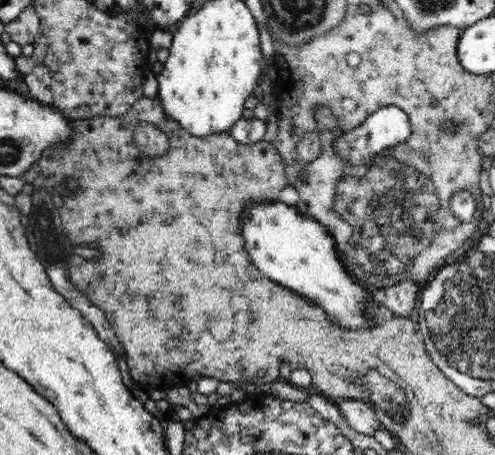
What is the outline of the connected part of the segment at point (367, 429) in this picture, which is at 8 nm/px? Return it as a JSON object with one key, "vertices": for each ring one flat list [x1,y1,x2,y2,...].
{"vertices":[[338,400,336,405,337,413,346,419,352,430,366,436,374,436,376,430,382,429,374,409,361,400]]}

